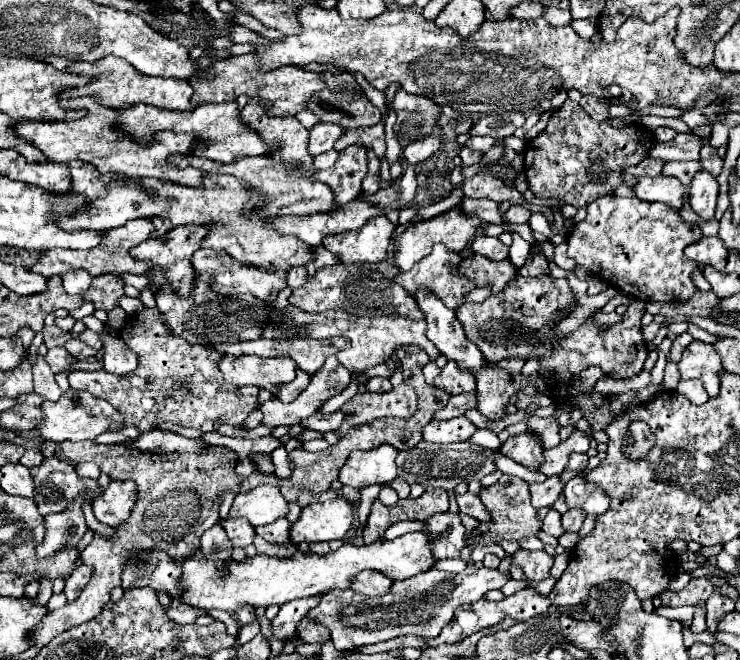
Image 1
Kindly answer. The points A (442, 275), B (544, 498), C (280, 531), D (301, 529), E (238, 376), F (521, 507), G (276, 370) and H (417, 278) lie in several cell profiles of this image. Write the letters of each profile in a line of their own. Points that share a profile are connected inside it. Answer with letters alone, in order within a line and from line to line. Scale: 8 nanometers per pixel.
A H
B
C
D
E G
F

